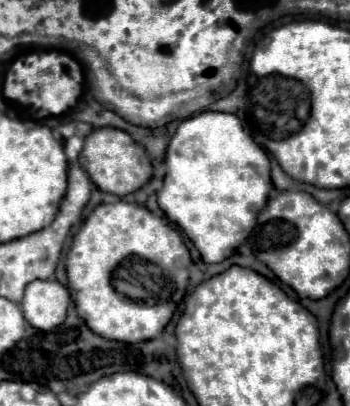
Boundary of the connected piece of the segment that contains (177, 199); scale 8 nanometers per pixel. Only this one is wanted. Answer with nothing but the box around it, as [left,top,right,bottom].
[157,112,269,262]

